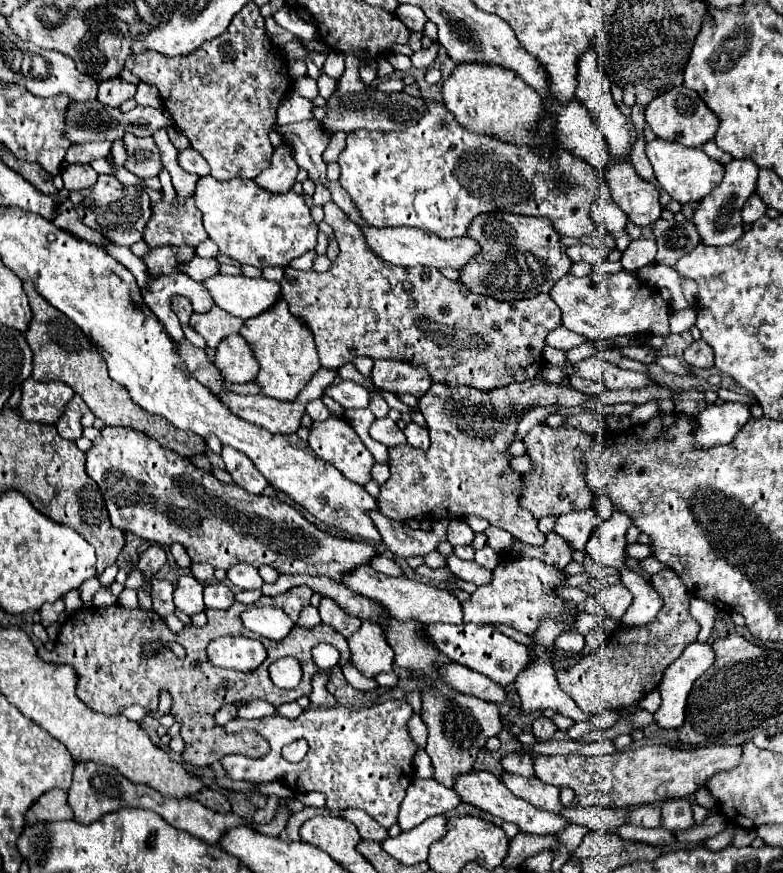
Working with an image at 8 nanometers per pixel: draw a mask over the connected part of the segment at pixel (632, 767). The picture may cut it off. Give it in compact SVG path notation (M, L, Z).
M660 743L660 745L642 745L638 749L628 749L628 751L620 751L612 755L598 755L598 757L538 755L534 759L534 773L544 783L574 789L580 807L594 805L600 809L624 809L630 805L648 805L648 803L660 803L664 799L688 797L694 793L696 787L702 787L712 775L734 769L740 763L740 757L742 757L740 747L730 747L730 745L712 745L712 747L700 747L700 749L674 749Z

